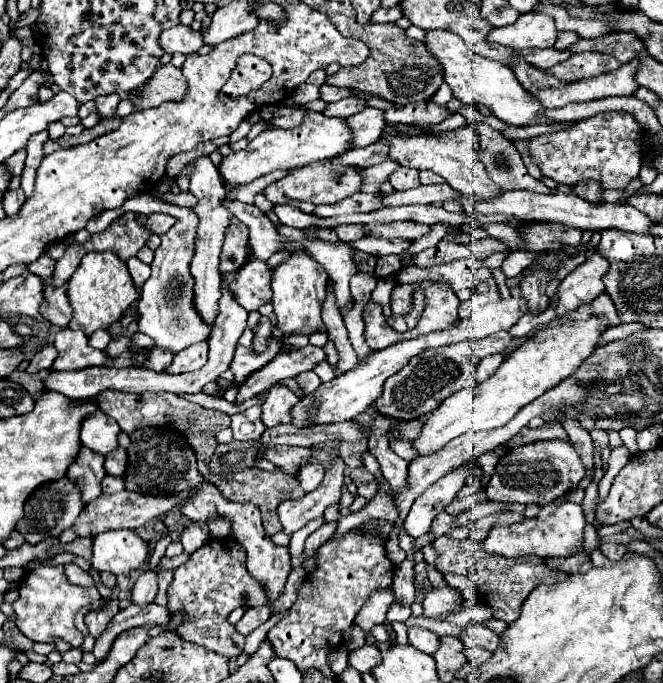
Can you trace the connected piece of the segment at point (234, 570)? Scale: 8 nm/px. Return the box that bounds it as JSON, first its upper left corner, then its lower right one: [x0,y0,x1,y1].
[168,539,268,657]

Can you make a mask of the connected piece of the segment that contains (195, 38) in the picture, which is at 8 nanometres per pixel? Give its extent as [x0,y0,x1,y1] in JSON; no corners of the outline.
[158,25,204,55]

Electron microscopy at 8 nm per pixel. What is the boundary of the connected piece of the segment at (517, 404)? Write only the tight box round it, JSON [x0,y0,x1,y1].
[412,315,608,455]

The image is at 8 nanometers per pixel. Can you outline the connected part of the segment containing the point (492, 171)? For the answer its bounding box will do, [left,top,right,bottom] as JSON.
[478,127,552,193]

